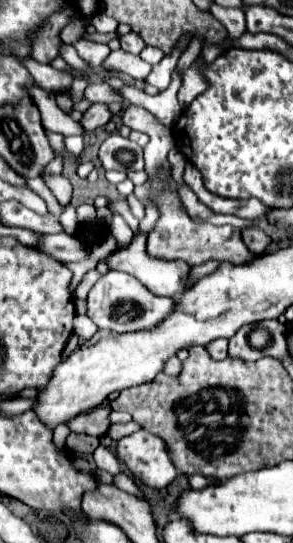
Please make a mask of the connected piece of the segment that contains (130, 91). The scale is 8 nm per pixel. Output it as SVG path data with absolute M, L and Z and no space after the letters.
M175 69L172 72L169 88L165 92L161 92L161 94L155 94L155 96L143 94L143 90L139 90L135 86L123 86L119 92L125 96L125 100L129 104L137 104L137 106L147 108L163 126L173 128L177 124L179 116L183 114L183 108L177 102L177 92L179 92L182 79L182 75L179 75Z

